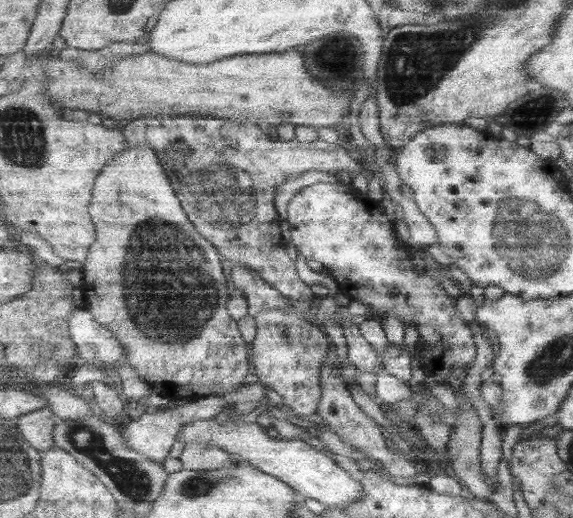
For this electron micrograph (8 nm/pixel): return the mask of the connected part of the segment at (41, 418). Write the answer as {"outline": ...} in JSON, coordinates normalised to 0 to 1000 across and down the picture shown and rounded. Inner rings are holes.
{"outline":[[[86,786],[31,809],[37,832],[58,863],[79,873],[98,861],[96,830],[103,809]]]}

